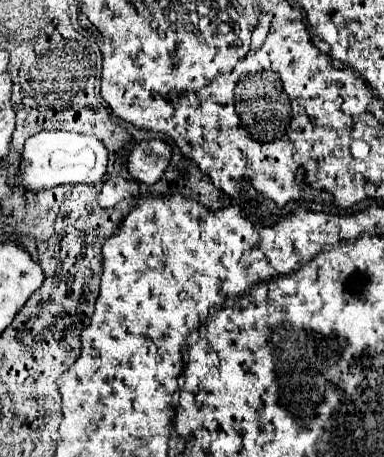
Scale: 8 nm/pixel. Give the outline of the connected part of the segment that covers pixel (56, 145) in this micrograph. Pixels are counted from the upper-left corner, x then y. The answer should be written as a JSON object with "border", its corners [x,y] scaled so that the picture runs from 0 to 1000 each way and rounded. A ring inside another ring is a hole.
{"border":[[[107,287],[70,304],[55,352],[55,383],[44,405],[65,418],[128,414],[169,400],[253,400],[279,374],[279,326],[242,295],[169,291],[169,287]]]}

